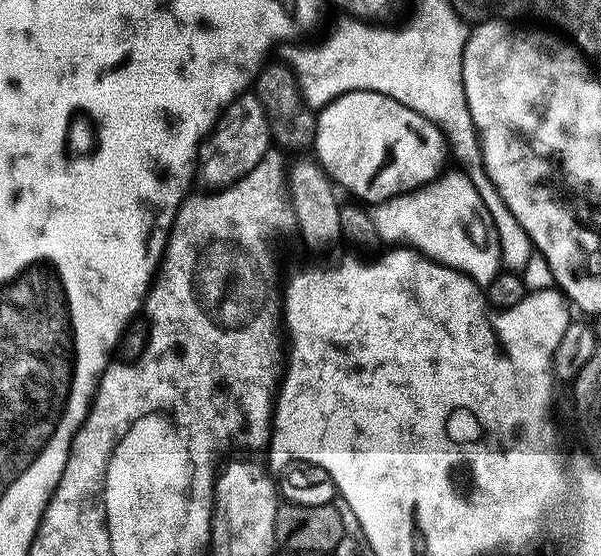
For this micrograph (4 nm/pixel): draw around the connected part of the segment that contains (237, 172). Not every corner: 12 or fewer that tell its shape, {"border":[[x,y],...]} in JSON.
{"border":[[245,92],[198,155],[198,178],[232,186],[273,145],[268,117]]}

